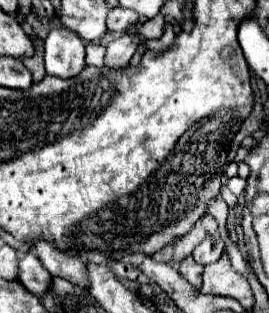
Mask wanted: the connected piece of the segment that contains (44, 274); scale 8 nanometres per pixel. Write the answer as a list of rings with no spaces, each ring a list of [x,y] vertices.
[[[26,252],[18,260],[18,280],[32,294],[44,292],[44,284],[48,284],[48,276],[50,276],[50,272],[40,264],[40,260],[34,256],[34,252]]]

